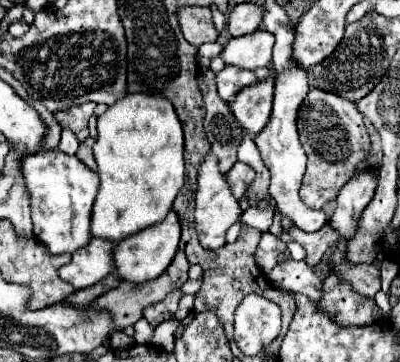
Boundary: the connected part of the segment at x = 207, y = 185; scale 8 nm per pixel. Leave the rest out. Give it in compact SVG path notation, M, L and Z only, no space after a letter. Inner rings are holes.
M207 154L205 160L201 162L199 170L197 170L197 194L195 194L195 228L197 228L197 236L201 246L207 250L217 250L225 244L225 234L227 230L241 220L243 210L239 206L239 202L233 198L229 184L225 180L225 174L219 172L217 166L217 156L215 154Z

